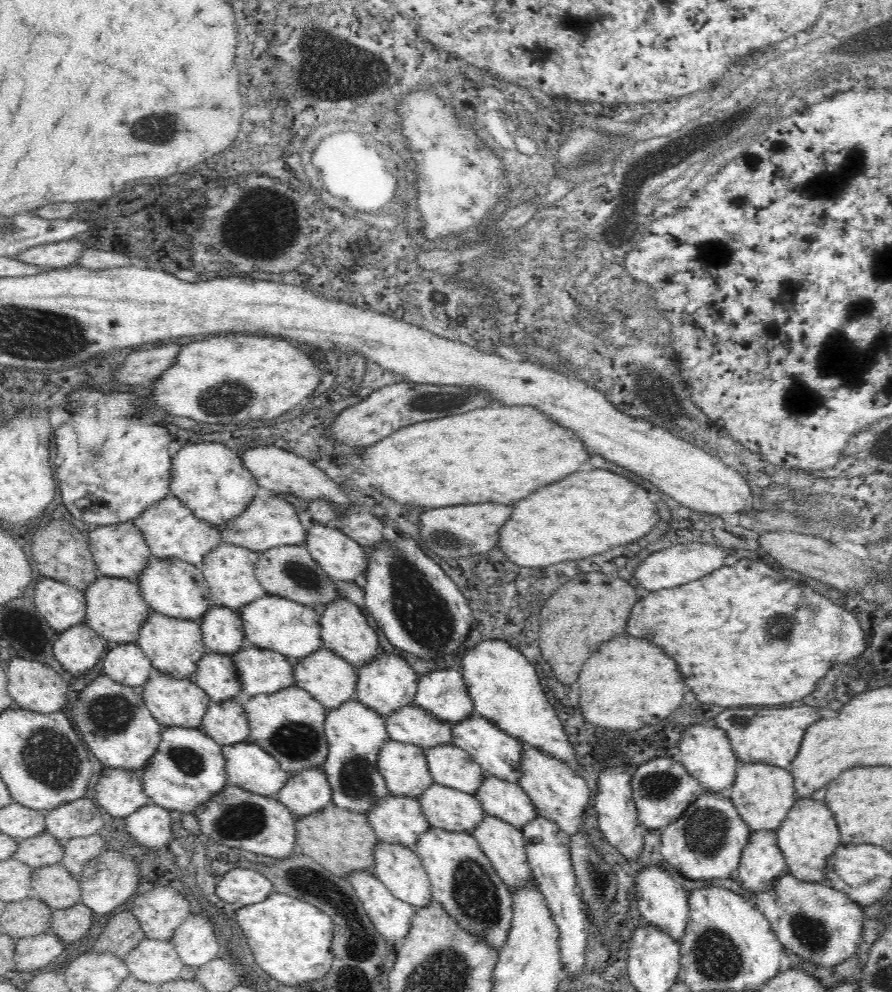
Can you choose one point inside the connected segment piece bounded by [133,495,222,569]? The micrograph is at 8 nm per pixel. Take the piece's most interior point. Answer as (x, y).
(170, 529)

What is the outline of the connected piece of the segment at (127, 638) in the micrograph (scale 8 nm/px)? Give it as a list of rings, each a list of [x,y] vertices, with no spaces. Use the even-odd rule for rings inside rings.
[[[101,574],[94,582],[95,584],[85,591],[85,623],[107,642],[137,642],[140,628],[144,626],[145,620],[148,620],[150,612],[149,606],[141,596],[138,583],[127,578],[112,578]]]

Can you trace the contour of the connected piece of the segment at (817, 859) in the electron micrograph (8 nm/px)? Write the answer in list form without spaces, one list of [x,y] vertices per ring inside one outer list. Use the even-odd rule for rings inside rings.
[[[811,798],[796,799],[788,816],[776,831],[777,843],[787,864],[786,872],[798,880],[829,884],[826,877],[828,856],[832,856],[841,845],[841,836],[838,824],[825,801],[814,801]]]

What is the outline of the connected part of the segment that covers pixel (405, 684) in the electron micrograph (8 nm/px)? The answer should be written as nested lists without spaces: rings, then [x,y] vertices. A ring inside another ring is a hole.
[[[380,650],[370,664],[364,664],[364,668],[358,669],[355,698],[380,716],[386,717],[398,708],[415,702],[418,678],[417,672],[406,659]]]

